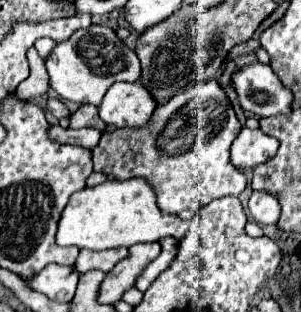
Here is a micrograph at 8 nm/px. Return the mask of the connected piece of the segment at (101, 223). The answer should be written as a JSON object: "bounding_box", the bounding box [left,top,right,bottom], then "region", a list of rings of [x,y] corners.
{"bounding_box":[57,178,189,250],"region":[[[131,178],[125,182],[105,180],[95,188],[83,188],[75,192],[61,214],[57,244],[79,246],[89,250],[109,250],[117,246],[133,246],[137,242],[155,242],[165,236],[181,240],[189,232],[189,222],[177,216],[167,216],[157,206],[153,186],[145,178]]]}

